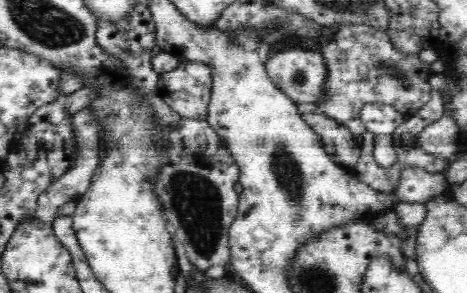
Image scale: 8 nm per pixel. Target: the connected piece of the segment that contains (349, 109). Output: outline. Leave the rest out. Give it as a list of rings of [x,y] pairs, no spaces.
[[[341,23],[329,30],[327,40],[315,44],[314,48],[326,59],[329,78],[325,84],[325,102],[308,109],[342,123],[358,137],[367,132],[360,117],[363,105],[383,103],[394,106],[407,120],[431,98],[433,88],[428,83],[434,74],[431,64],[421,62],[419,53],[403,54],[395,50],[384,30],[375,30],[367,23]]]

